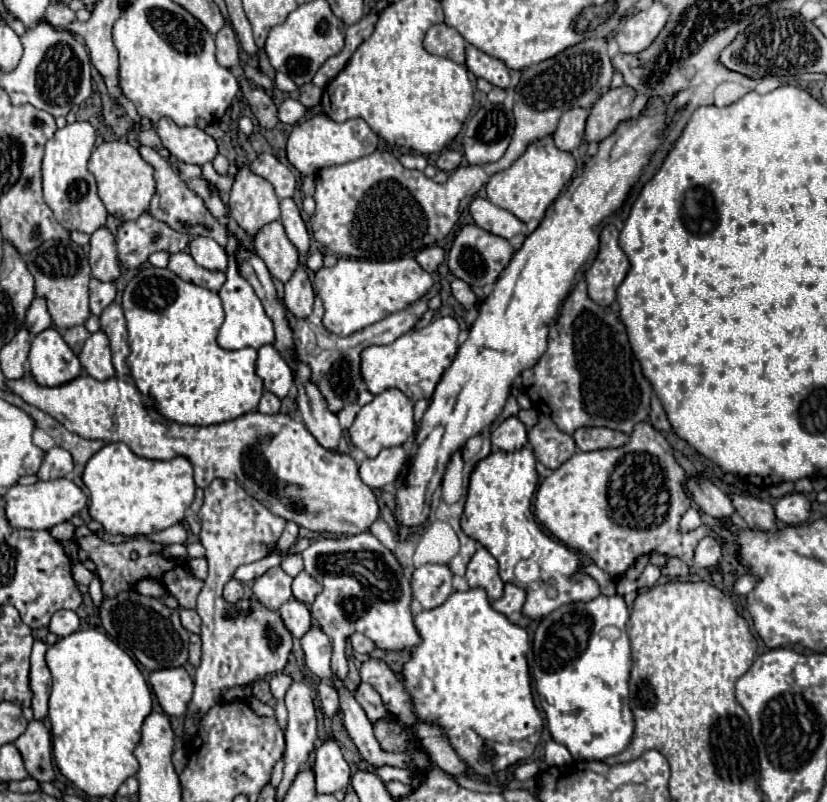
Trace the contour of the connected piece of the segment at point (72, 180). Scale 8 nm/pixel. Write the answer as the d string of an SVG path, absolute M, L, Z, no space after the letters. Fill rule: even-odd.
M73 122L59 128L45 144L43 156L43 198L59 224L67 230L91 234L107 224L107 210L97 196L95 176L87 170L87 160L95 148L95 130L89 122Z

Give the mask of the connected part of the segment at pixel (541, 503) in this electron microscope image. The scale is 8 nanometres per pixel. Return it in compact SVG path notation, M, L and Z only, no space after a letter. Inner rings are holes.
M639 422L625 446L577 452L547 476L537 490L535 520L559 542L585 554L609 574L611 580L623 576L639 556L653 552L667 558L681 558L691 572L699 572L693 562L693 552L699 540L713 536L717 544L723 546L725 542L705 524L681 532L681 516L689 510L685 480L687 474L675 462L667 438L649 422Z

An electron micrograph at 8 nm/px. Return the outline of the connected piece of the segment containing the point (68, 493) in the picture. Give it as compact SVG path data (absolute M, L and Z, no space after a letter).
M57 478L49 482L35 482L33 486L11 486L3 496L5 500L5 514L13 528L27 528L27 530L47 530L59 522L69 520L73 514L81 512L87 506L87 498L79 486L75 486L67 478Z

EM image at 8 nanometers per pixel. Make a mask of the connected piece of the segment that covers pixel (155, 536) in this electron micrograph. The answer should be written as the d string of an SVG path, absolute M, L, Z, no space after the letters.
M176 524L165 530L156 532L149 536L153 542L161 544L185 544L187 542L187 532L181 524Z

